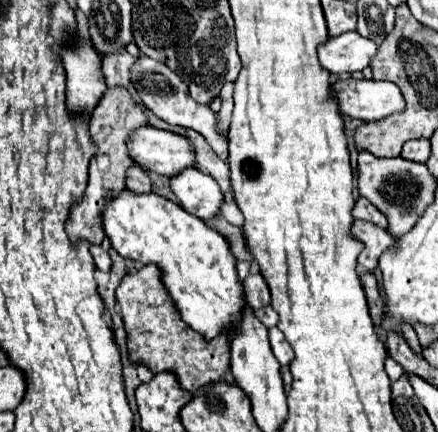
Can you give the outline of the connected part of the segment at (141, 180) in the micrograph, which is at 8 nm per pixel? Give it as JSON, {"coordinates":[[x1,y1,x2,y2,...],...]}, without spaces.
{"coordinates":[[138,164,128,168,128,172,126,172,126,188,130,192,134,192,134,194,150,192,150,178]]}

